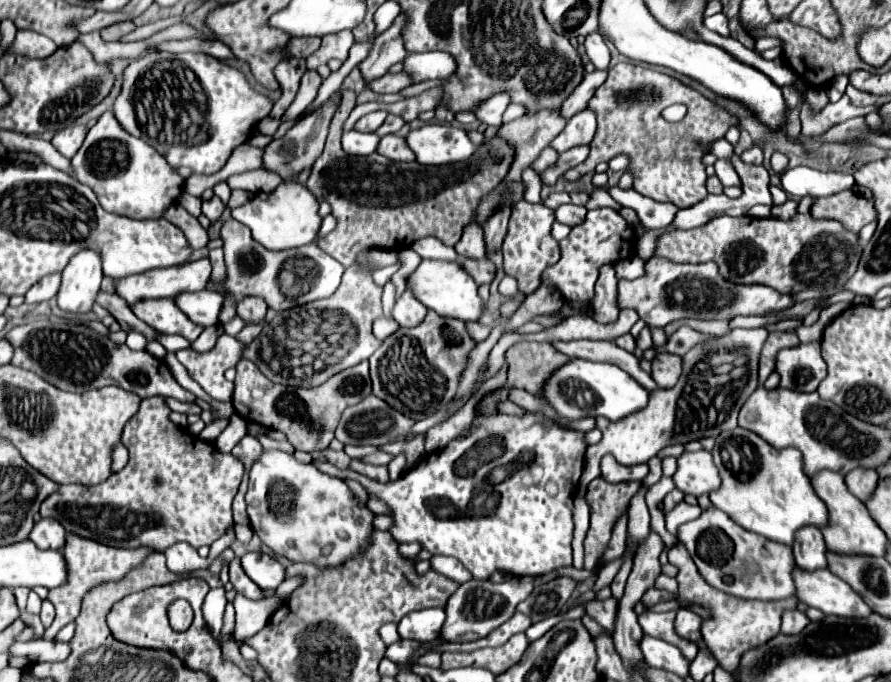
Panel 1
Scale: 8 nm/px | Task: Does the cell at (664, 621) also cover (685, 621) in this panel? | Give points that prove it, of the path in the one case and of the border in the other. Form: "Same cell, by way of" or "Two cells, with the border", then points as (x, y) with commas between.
Two cells, with the border (677, 611), (675, 619), (675, 631), (678, 633), (678, 636), (681, 636), (686, 640), (691, 640), (692, 642), (697, 643)

